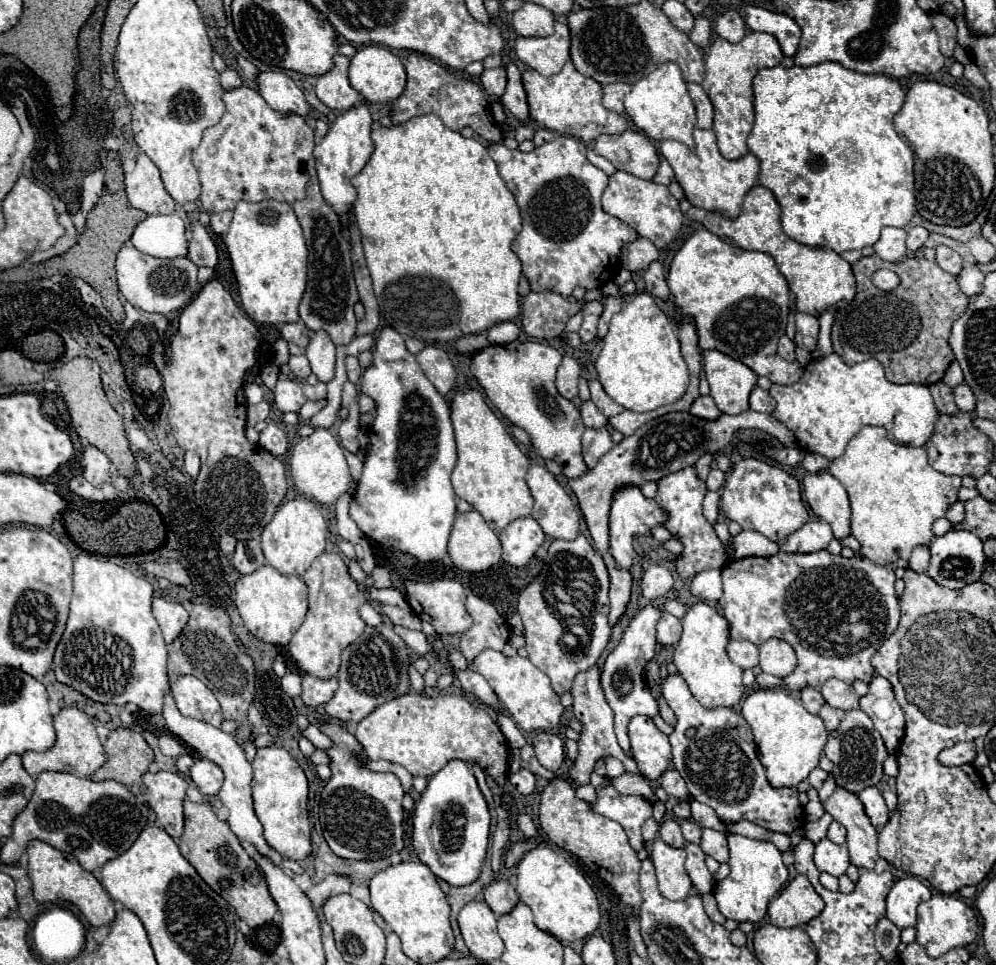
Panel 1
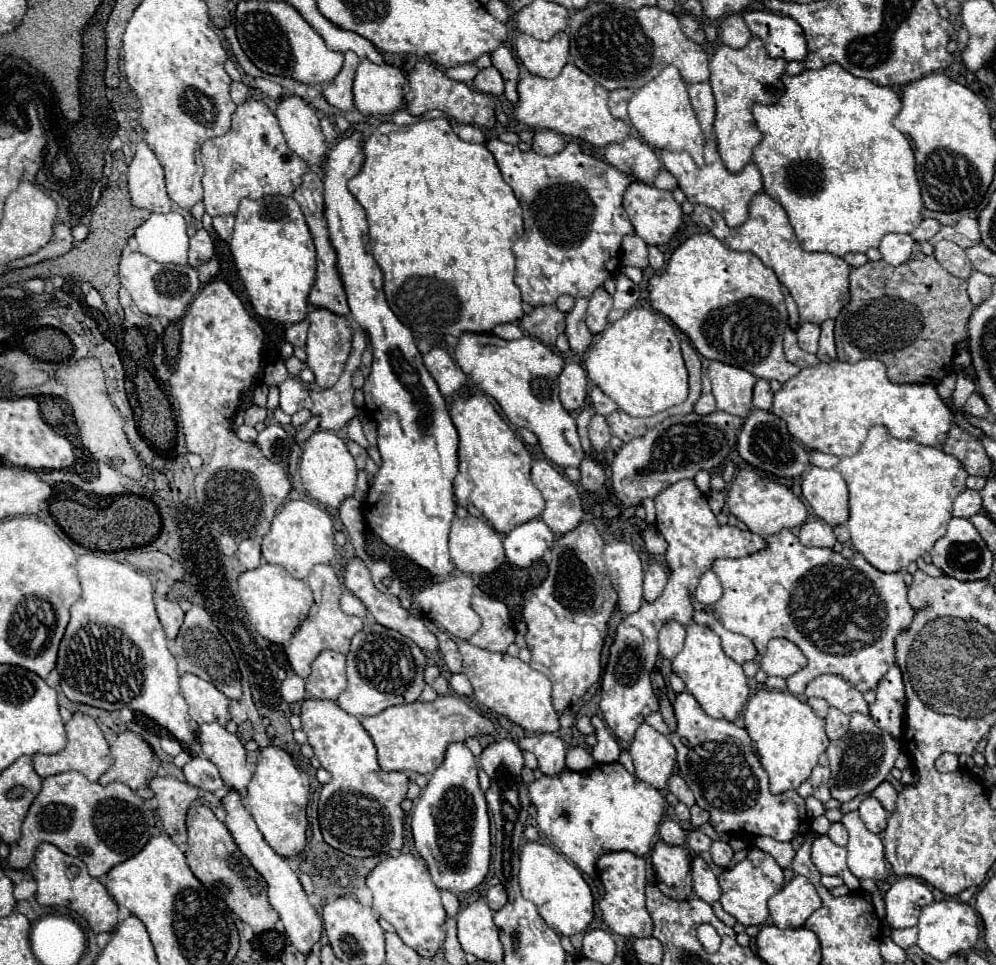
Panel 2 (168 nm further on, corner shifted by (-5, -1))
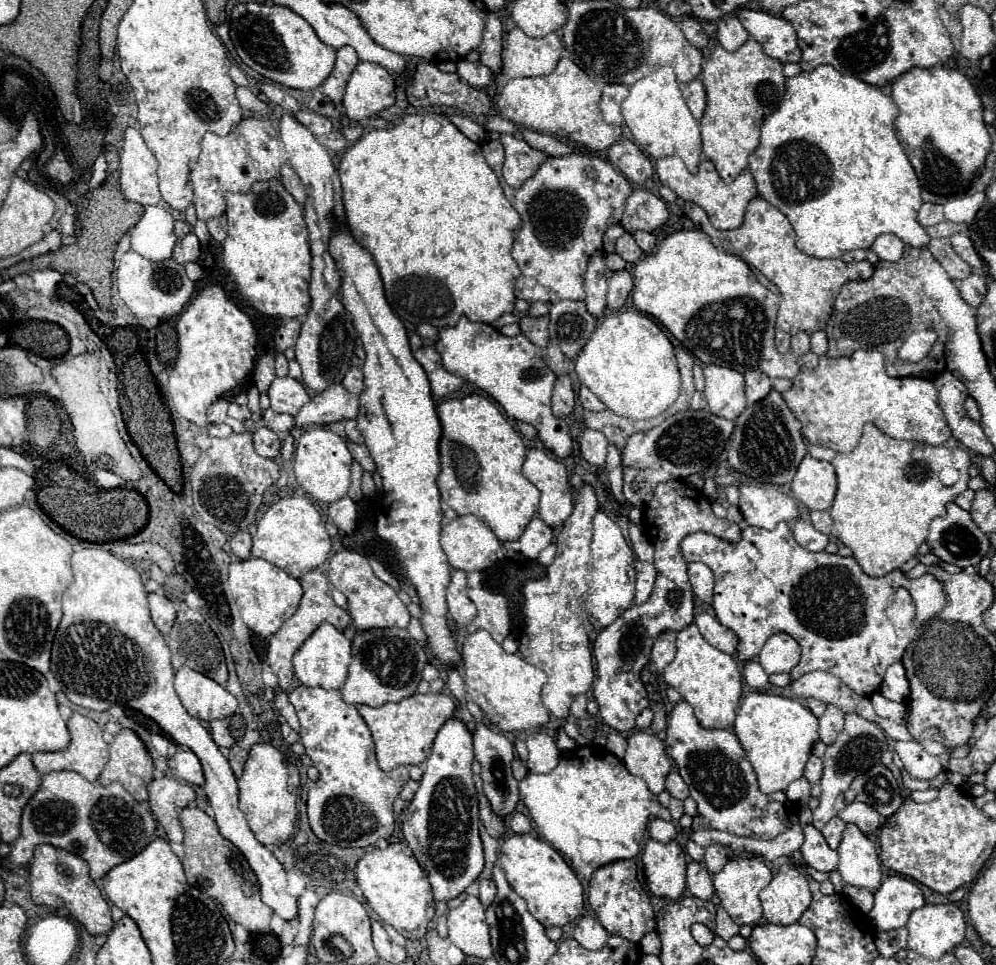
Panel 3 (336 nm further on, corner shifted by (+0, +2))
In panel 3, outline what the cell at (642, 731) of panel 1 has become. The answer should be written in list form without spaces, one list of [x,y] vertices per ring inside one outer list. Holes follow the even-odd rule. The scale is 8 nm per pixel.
[[[636,731],[628,739],[624,765],[632,775],[642,777],[652,793],[664,791],[664,779],[672,767],[664,741],[648,731]]]

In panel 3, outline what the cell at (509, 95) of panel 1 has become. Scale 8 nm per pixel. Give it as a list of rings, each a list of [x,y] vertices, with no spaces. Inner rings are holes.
[[[488,13],[486,17],[484,39],[478,47],[478,53],[480,53],[480,61],[492,73],[500,73],[502,69],[502,23],[494,13]]]

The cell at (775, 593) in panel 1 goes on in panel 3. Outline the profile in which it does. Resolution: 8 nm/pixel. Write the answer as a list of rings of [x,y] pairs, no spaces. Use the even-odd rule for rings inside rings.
[[[778,523],[772,531],[766,531],[760,527],[746,527],[738,543],[728,543],[726,539],[720,539],[712,533],[698,531],[684,537],[682,553],[688,563],[702,561],[704,565],[712,569],[716,577],[712,607],[716,611],[718,621],[738,635],[740,643],[736,647],[736,657],[740,661],[748,661],[756,657],[770,635],[784,631],[792,635],[802,647],[802,659],[800,659],[800,665],[792,669],[792,681],[804,673],[820,669],[840,677],[844,685],[848,685],[850,689],[862,695],[872,695],[878,691],[886,667],[902,659],[902,653],[908,647],[908,643],[914,639],[918,627],[930,617],[938,615],[946,603],[942,581],[938,581],[936,577],[922,575],[918,579],[908,579],[902,571],[892,571],[882,577],[866,575],[854,557],[840,557],[828,551],[812,553],[800,547],[796,539],[792,537],[792,531],[786,523]],[[898,587],[904,587],[910,591],[916,608],[914,623],[908,629],[908,633],[902,637],[896,635],[894,625],[884,615]]]

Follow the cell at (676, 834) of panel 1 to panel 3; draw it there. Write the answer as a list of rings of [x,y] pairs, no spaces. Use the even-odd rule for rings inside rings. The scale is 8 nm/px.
[[[652,819],[650,821],[650,837],[656,841],[672,841],[676,837],[676,829],[670,821]]]

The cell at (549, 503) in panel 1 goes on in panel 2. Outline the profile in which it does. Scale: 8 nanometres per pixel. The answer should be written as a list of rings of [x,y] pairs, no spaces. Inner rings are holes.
[[[537,460],[531,468],[531,480],[545,498],[541,520],[559,536],[575,530],[583,518],[583,506],[577,488],[549,462]]]

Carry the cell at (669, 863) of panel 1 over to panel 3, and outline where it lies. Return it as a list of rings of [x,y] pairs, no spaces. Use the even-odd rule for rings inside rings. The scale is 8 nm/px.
[[[648,839],[646,845],[644,845],[642,863],[646,867],[648,887],[654,895],[660,895],[660,897],[666,897],[666,899],[678,899],[678,897],[684,895],[684,889],[686,889],[686,855],[676,841],[660,843],[660,841]]]

